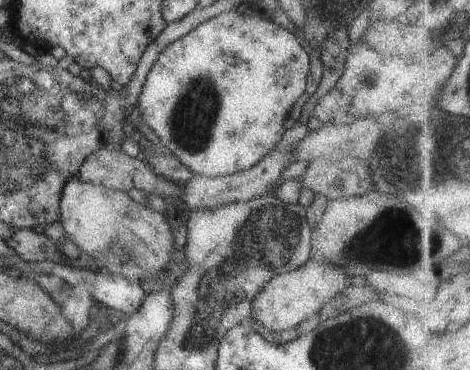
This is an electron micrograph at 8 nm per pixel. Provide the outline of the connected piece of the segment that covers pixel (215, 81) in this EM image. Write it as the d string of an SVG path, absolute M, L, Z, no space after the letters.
M231 9L221 12L197 26L180 39L168 44L158 55L158 60L148 71L142 92L136 103L140 108L141 117L150 129L152 129L164 144L165 149L186 165L194 174L207 177L219 177L220 175L231 175L235 172L249 169L261 158L264 158L280 142L284 131L284 121L287 119L291 108L298 104L296 100L304 93L306 78L310 72L310 58L306 50L300 45L299 39L288 30L275 25L271 20L262 21L261 17L243 14L238 10Z

